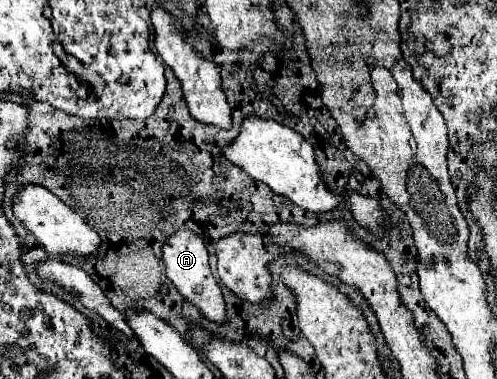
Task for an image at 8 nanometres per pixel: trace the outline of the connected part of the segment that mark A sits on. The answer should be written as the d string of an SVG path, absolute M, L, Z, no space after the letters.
M188 228L178 230L176 234L172 234L170 238L164 240L162 244L162 260L166 266L166 276L174 282L174 286L178 288L178 292L190 300L194 306L200 308L200 312L214 322L224 322L226 316L226 308L224 308L224 298L220 292L218 282L214 280L212 272L210 272L210 264L208 264L208 250L204 246L202 236L194 234Z

